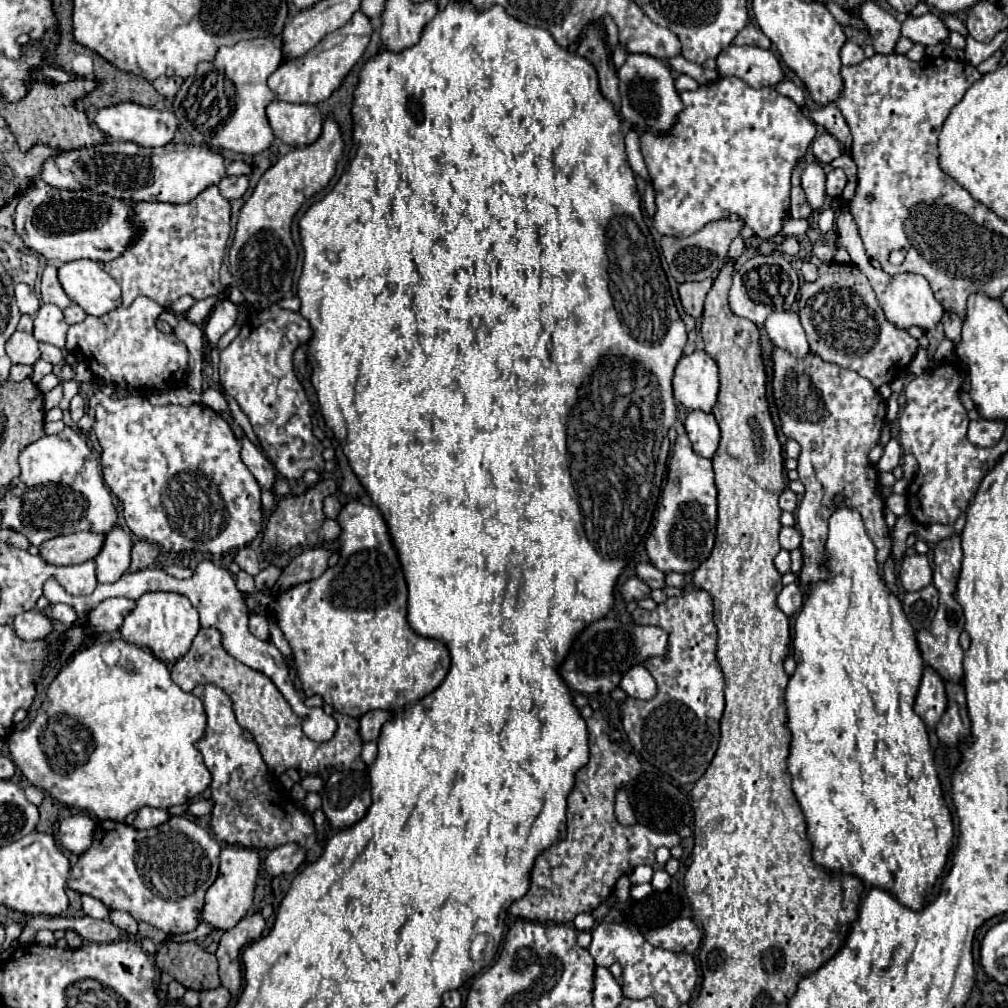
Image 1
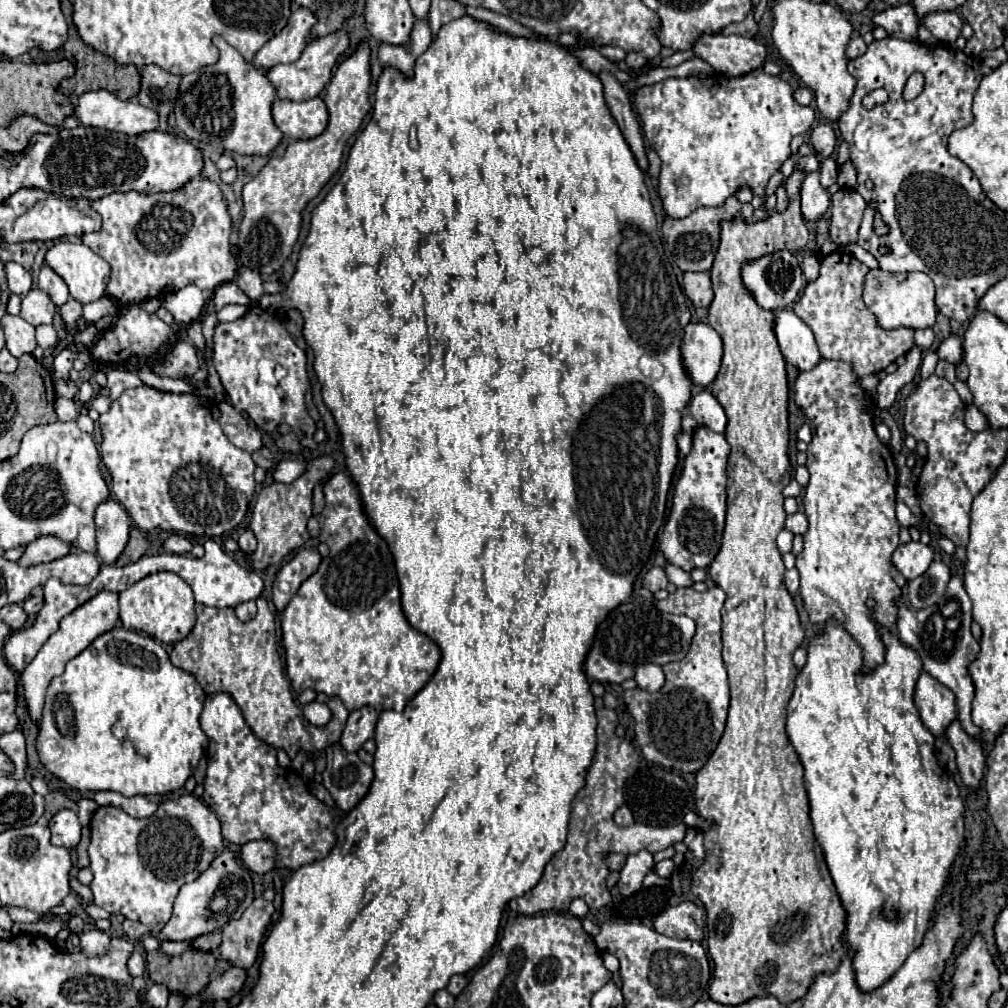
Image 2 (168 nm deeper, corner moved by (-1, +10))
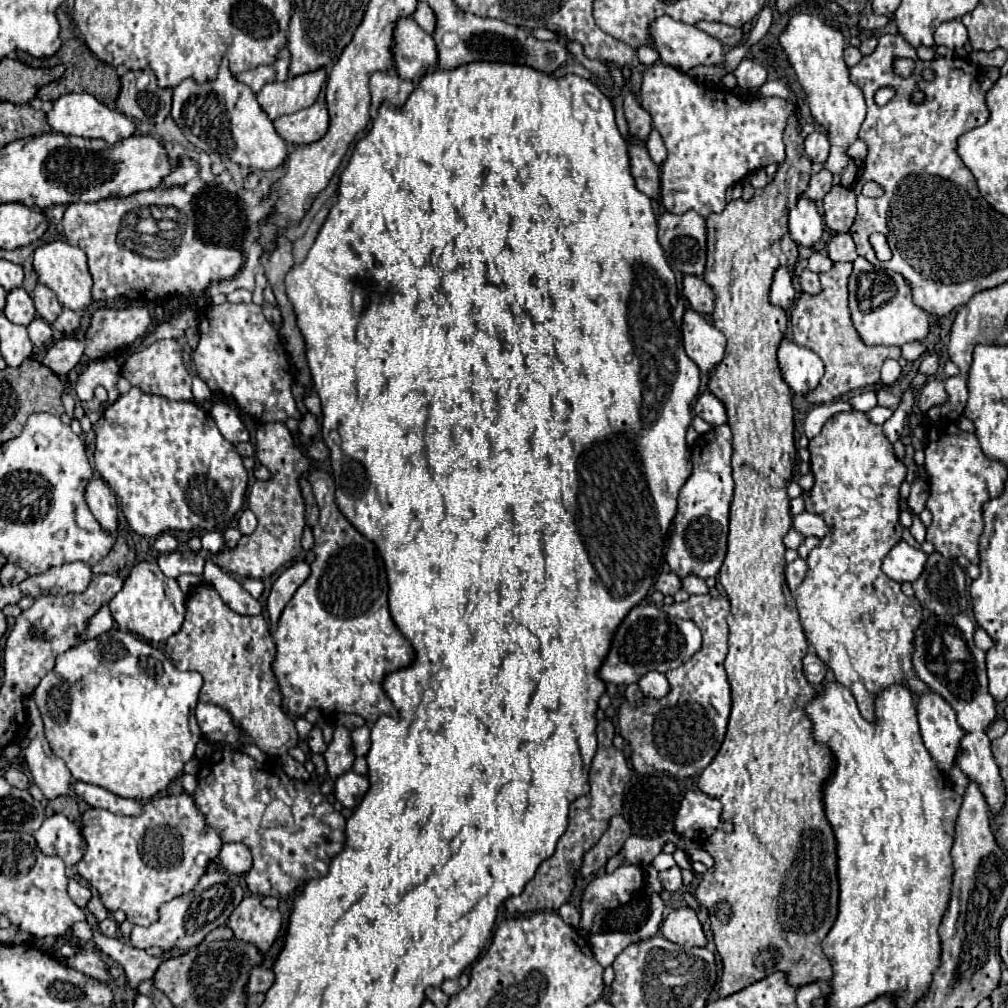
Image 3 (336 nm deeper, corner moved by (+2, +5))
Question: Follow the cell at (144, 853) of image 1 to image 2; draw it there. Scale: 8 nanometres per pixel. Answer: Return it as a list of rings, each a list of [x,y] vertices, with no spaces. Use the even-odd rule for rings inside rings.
[[[193,795],[163,801],[157,813],[147,819],[135,819],[117,807],[99,807],[91,817],[91,836],[90,827],[83,827],[76,848],[77,866],[89,866],[93,873],[91,889],[81,885],[75,877],[71,879],[71,889],[85,903],[95,901],[95,905],[111,915],[121,913],[143,925],[155,925],[171,919],[181,885],[195,881],[221,851],[223,835],[219,819]]]

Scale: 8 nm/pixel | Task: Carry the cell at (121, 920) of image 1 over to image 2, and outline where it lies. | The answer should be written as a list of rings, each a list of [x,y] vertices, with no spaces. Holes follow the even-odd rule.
[[[125,919],[123,921],[123,931],[129,939],[141,939],[145,933],[149,933],[151,929],[139,921],[131,921],[131,919]]]

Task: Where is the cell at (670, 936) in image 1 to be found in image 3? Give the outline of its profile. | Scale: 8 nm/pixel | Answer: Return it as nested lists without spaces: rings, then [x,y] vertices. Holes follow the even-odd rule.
[[[688,906],[673,909],[662,922],[662,934],[680,946],[706,946],[706,936],[696,912]]]

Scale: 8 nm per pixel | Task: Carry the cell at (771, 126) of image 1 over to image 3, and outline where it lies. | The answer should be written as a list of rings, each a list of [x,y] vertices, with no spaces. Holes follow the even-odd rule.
[[[656,62],[644,72],[640,104],[652,116],[652,126],[662,134],[668,148],[668,158],[662,166],[662,202],[668,212],[684,214],[688,210],[708,216],[712,212],[722,212],[726,206],[726,188],[740,182],[746,174],[764,168],[766,164],[784,162],[784,142],[782,134],[786,128],[788,116],[794,112],[794,102],[782,98],[742,98],[730,90],[706,88],[696,80],[688,78],[684,72],[678,72],[672,66]]]

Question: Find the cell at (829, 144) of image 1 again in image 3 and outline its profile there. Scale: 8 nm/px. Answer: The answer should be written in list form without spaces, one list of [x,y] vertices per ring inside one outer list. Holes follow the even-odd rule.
[[[822,132],[808,134],[804,140],[804,152],[810,158],[810,162],[824,164],[828,158],[828,152],[830,152],[830,142],[828,142],[826,134],[822,134]]]

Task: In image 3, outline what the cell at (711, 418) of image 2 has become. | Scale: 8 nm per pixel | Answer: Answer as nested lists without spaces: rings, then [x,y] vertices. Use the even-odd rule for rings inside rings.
[[[708,390],[698,396],[698,400],[694,404],[694,414],[704,418],[712,426],[726,424],[726,408],[724,408],[724,404]]]

